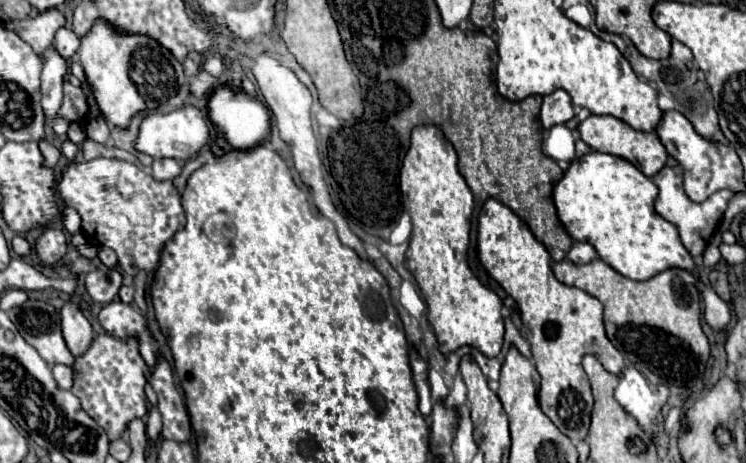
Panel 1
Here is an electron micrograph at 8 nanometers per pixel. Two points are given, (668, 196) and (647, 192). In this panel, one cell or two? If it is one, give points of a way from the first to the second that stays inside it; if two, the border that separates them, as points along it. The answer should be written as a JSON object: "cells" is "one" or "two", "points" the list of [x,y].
{"cells":"two","points":[[651,178],[659,189],[654,203],[655,210],[665,220],[668,220],[677,227],[683,246],[695,259]]}

